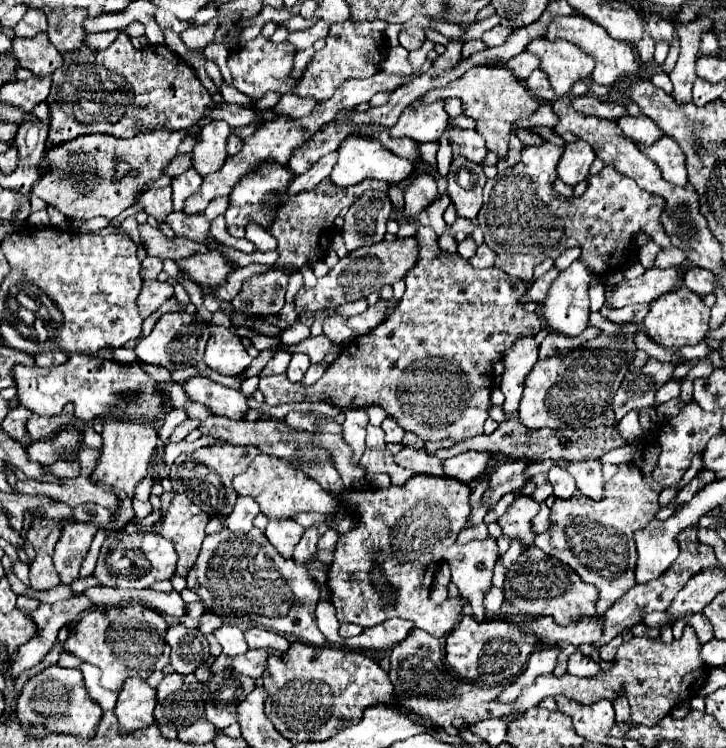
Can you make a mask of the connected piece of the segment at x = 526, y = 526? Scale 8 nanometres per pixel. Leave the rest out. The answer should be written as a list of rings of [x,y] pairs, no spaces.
[[[518,495],[514,499],[514,503],[508,507],[508,511],[498,519],[500,527],[502,527],[502,533],[508,535],[510,539],[516,539],[520,537],[524,541],[524,547],[532,545],[534,543],[534,533],[530,531],[530,521],[532,517],[540,511],[540,505],[532,499],[532,497],[526,497],[526,495]]]

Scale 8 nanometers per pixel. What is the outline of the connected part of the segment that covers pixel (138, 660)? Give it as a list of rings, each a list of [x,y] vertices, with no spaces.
[[[130,605],[122,609],[98,607],[96,611],[82,615],[80,623],[70,629],[64,649],[76,655],[80,661],[96,665],[102,671],[100,685],[118,693],[128,677],[148,679],[152,671],[160,671],[170,663],[168,643],[164,641],[166,629],[168,625],[164,617],[158,611],[142,605]]]

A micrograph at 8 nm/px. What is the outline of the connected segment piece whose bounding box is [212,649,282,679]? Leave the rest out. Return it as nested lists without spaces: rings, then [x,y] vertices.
[[[250,649],[244,655],[238,655],[238,657],[220,655],[212,665],[212,673],[222,671],[224,667],[232,667],[232,669],[244,673],[244,675],[250,675],[252,679],[258,679],[266,671],[266,665],[268,665],[266,661],[268,661],[270,655],[282,657],[282,653],[274,651],[274,649]]]

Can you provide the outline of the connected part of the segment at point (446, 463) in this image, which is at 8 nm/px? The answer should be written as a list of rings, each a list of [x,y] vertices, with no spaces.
[[[466,451],[466,453],[460,453],[456,457],[442,461],[444,477],[470,485],[492,465],[492,461],[494,457],[486,451]]]

